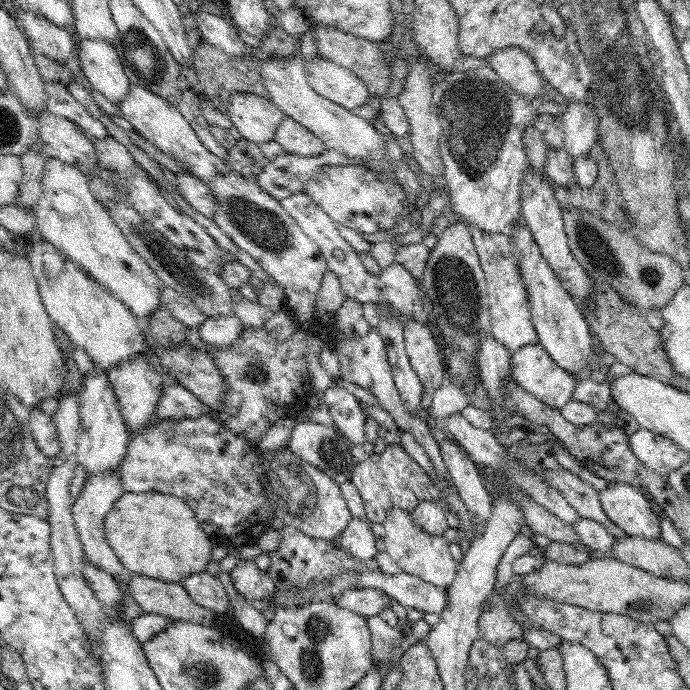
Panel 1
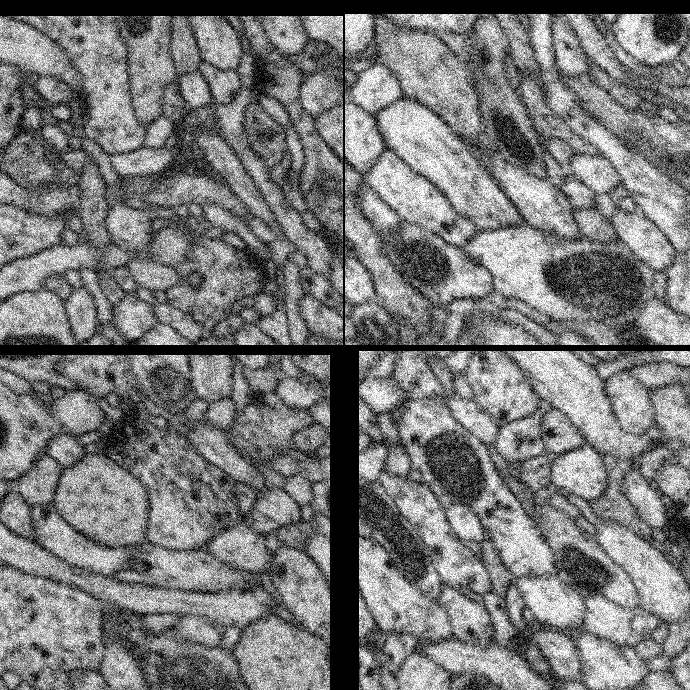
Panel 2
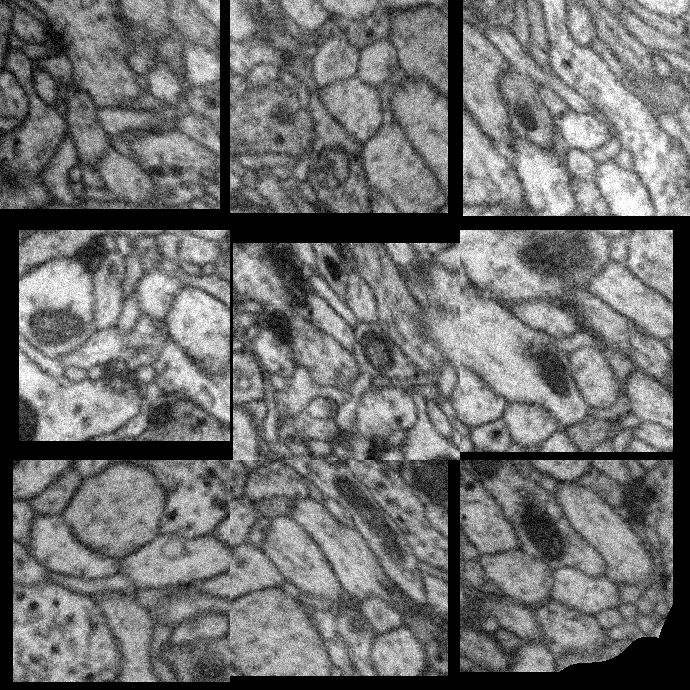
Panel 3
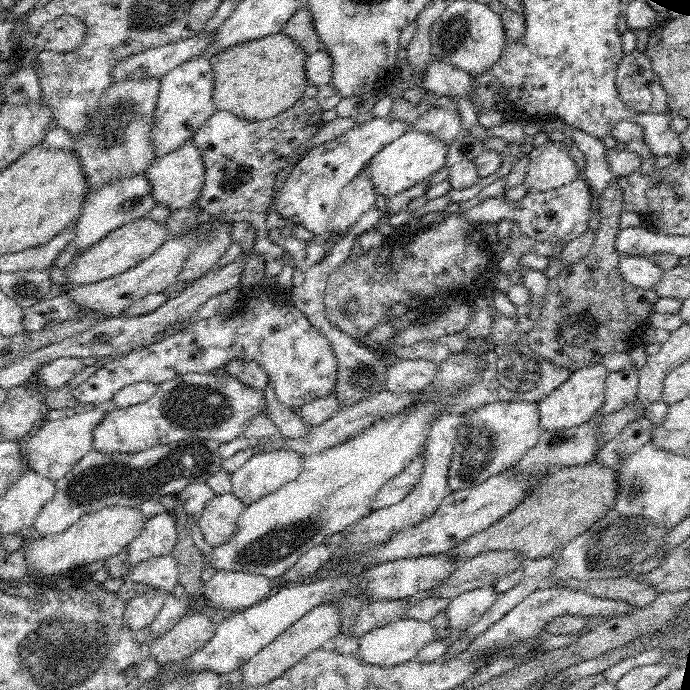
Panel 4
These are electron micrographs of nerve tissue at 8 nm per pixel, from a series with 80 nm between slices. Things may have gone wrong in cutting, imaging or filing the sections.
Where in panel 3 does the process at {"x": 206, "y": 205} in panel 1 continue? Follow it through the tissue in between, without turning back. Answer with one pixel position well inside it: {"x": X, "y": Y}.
{"x": 441, "y": 518}

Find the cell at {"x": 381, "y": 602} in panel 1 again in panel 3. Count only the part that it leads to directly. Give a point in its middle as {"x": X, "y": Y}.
{"x": 109, "y": 277}

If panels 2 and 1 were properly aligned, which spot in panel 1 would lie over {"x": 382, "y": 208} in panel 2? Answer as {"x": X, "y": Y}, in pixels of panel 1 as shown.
{"x": 487, "y": 337}

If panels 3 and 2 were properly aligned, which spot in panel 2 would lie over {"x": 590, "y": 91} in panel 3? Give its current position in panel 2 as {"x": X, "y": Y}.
{"x": 581, "y": 131}

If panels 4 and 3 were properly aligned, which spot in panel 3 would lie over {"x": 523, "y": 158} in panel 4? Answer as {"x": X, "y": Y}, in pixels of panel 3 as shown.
{"x": 109, "y": 197}

